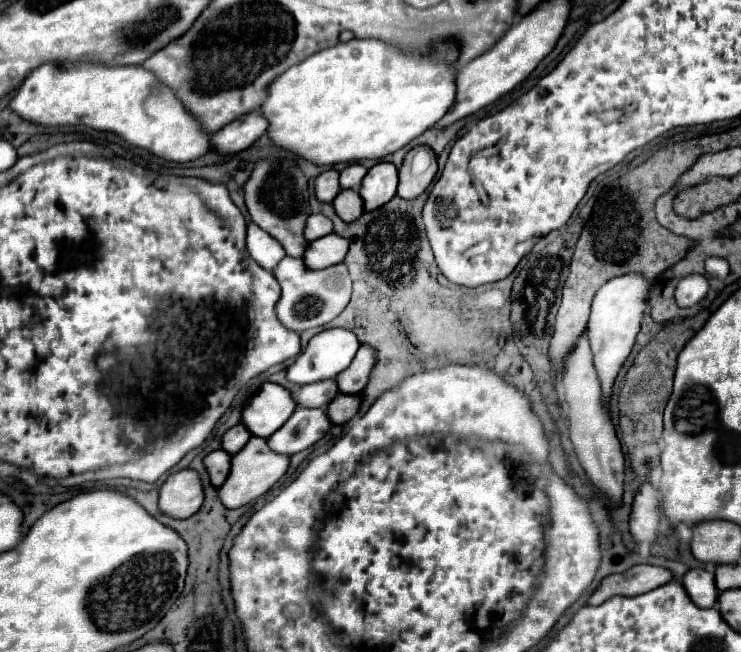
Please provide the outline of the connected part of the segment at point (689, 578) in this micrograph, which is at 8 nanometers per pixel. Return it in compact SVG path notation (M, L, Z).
M690 569L682 577L682 585L688 591L688 597L698 607L714 607L718 599L718 589L714 585L714 573L708 569Z

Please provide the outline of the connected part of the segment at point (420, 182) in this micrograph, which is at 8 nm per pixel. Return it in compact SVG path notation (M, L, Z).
M430 147L410 149L400 167L400 183L396 195L400 199L416 199L428 189L436 171L436 155Z

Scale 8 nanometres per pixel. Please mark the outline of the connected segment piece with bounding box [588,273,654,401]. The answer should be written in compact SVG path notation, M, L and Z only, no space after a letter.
M628 273L628 275L620 275L616 279L608 281L604 287L600 287L600 291L594 297L592 313L590 313L590 321L588 321L588 337L590 337L590 345L592 345L592 353L594 353L596 371L598 371L602 389L604 389L604 401L610 399L612 383L614 383L620 367L624 365L626 357L632 351L632 345L640 331L642 317L648 311L648 291L650 291L652 283L654 281L646 279L640 273Z

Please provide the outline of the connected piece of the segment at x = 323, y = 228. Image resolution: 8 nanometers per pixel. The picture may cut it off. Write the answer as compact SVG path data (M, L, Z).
M322 213L318 215L310 215L306 219L306 225L304 225L304 239L310 243L310 241L316 241L324 235L332 233L332 221L328 217L324 217Z

